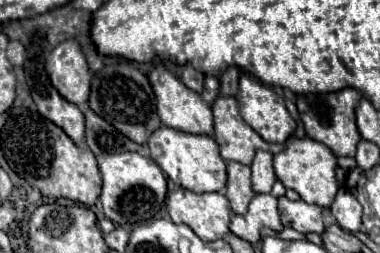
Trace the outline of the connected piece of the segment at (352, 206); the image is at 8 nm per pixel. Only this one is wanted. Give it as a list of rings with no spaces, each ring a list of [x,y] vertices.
[[[344,189],[338,191],[334,203],[330,205],[334,219],[338,225],[350,233],[356,233],[362,229],[362,205],[356,201],[356,197]]]

